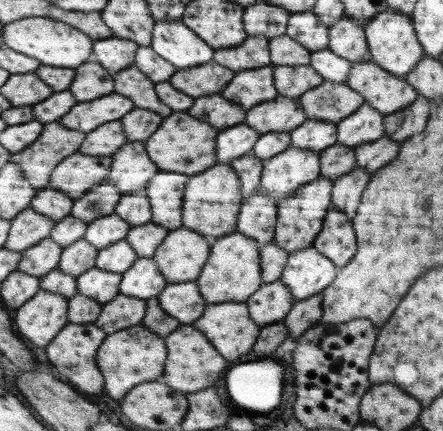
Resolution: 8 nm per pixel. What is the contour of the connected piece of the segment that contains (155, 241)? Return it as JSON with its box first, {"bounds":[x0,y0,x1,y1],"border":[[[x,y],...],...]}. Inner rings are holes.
{"bounds":[126,222,170,257],"border":[[[150,222],[131,227],[126,240],[138,257],[152,257],[163,245],[163,240],[167,238],[168,234],[170,234],[169,229]]]}

